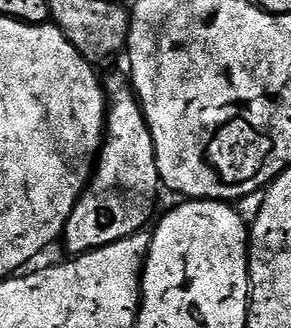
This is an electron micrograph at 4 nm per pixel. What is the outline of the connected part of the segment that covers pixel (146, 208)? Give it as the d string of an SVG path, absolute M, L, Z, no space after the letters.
M126 74L111 75L102 80L105 98L109 104L107 109L107 126L105 142L99 148L95 170L90 183L77 201L75 212L69 217L67 227L62 233L61 243L67 246L67 255L74 257L84 255L86 251L96 251L105 245L113 245L113 241L121 241L130 235L136 235L152 222L151 214L159 203L159 170L153 145L153 133L145 121L143 107L139 104L134 86Z

